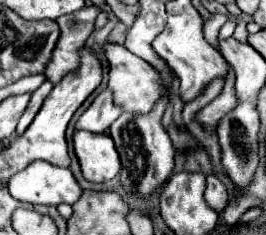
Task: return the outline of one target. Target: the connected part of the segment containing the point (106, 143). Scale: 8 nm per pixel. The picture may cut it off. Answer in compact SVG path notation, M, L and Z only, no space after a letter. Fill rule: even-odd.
M79 130L75 132L73 142L83 176L89 182L107 182L121 172L121 158L109 134Z

